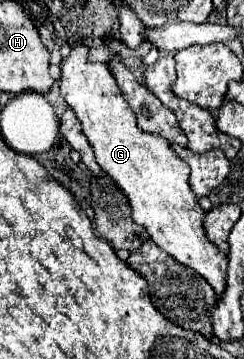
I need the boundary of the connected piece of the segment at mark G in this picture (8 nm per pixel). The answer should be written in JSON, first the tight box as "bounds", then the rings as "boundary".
{"bounds":[60,34,228,296],"boundary":[[[74,34],[66,44],[70,46],[70,54],[60,64],[60,94],[82,122],[84,134],[94,148],[96,162],[128,196],[134,222],[144,226],[150,238],[174,260],[204,276],[216,294],[222,296],[228,260],[226,254],[218,252],[204,234],[204,210],[198,206],[188,184],[188,164],[176,156],[170,142],[162,136],[142,132],[136,126],[136,116],[118,90],[110,68],[100,62],[90,62],[86,38]]]}

